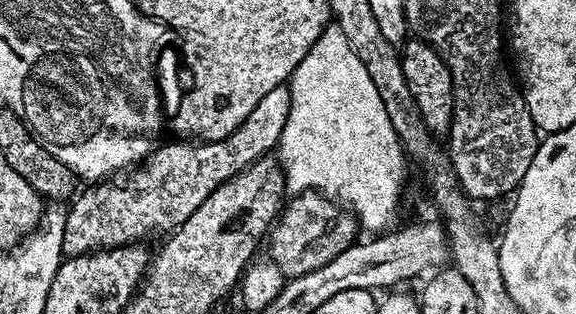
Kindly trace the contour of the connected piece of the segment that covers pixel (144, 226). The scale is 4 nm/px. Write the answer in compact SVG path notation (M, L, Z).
M286 85L278 86L277 88L273 88L273 92L265 92L265 96L261 96L257 108L253 108L253 112L249 112L249 116L245 116L245 120L229 136L225 136L216 142L199 142L198 144L192 144L187 140L174 140L175 142L169 143L168 146L161 147L162 145L160 145L158 148L152 149L151 153L143 159L142 163L136 165L134 168L128 169L118 176L112 176L106 180L96 181L94 184L88 185L91 186L88 190L80 189L78 193L74 195L73 201L70 203L72 206L70 207L68 205L65 210L65 228L63 229L64 255L66 255L67 258L76 258L77 256L90 254L96 250L112 250L115 246L138 243L140 240L143 240L143 237L145 237L146 234L159 234L162 230L164 230L164 232L174 230L175 227L180 226L186 218L193 216L193 212L197 212L197 208L201 208L203 201L205 201L222 182L228 182L234 174L240 174L247 166L252 166L258 158L270 155L272 151L278 147L279 137L285 128L285 120L289 120L290 107L290 89L288 89Z

